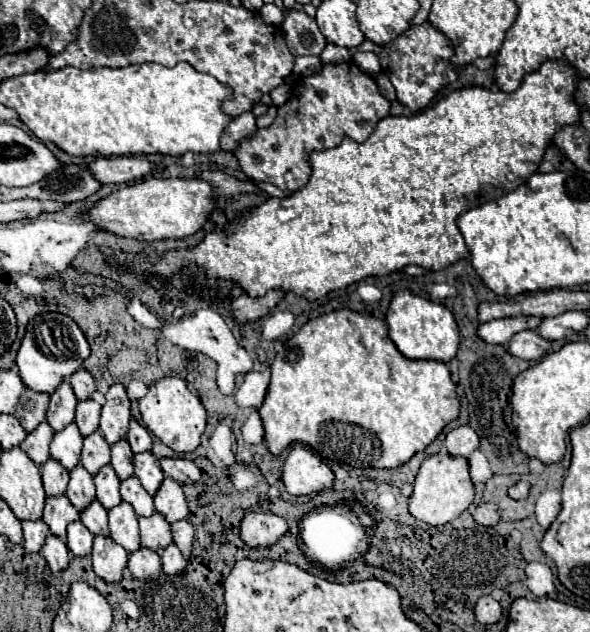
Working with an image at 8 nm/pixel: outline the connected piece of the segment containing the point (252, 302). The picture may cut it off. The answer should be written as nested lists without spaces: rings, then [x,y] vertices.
[[[272,289],[262,297],[250,297],[250,295],[240,295],[238,299],[234,299],[232,309],[234,315],[238,319],[238,323],[246,323],[246,321],[256,321],[264,315],[268,315],[284,297],[284,291],[280,289]]]

